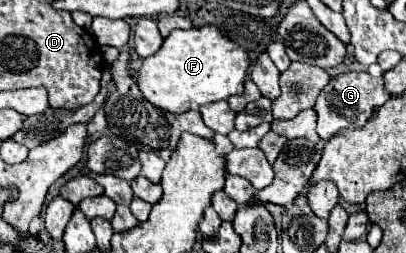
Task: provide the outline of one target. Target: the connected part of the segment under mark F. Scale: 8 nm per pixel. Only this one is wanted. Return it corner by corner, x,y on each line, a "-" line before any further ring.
200,27
188,31
174,29
164,39
162,47
142,61
142,67
136,71
134,79
148,103
180,115
188,109
198,109
200,105
242,93
248,67
248,53
224,37
216,27

